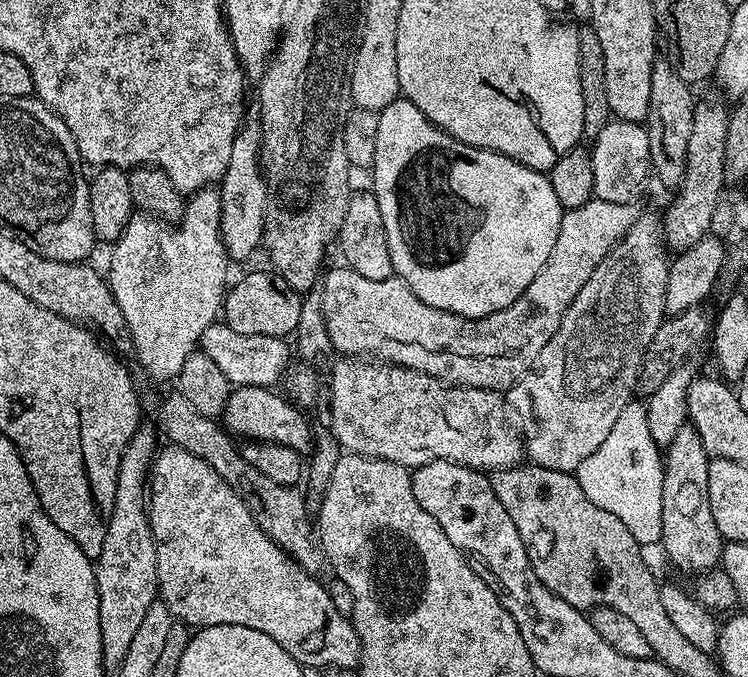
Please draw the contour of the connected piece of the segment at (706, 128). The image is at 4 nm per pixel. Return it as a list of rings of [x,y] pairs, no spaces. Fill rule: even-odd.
[[[697,99],[696,109],[694,110],[694,126],[690,134],[690,146],[686,146],[686,166],[687,172],[684,174],[684,180],[681,182],[676,196],[672,200],[672,205],[665,212],[662,212],[662,223],[664,225],[663,241],[673,253],[679,254],[693,248],[696,243],[710,233],[710,218],[714,215],[714,206],[722,203],[720,196],[726,191],[724,182],[724,167],[726,166],[726,134],[728,133],[728,113],[729,105],[724,105],[723,99],[703,100]]]

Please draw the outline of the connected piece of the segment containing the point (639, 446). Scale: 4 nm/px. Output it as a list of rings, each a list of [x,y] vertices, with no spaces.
[[[630,403],[618,414],[618,422],[614,422],[606,442],[576,468],[574,475],[586,498],[590,498],[594,506],[602,506],[602,510],[615,514],[641,546],[660,544],[664,461],[661,445],[650,438],[648,410],[643,403]]]

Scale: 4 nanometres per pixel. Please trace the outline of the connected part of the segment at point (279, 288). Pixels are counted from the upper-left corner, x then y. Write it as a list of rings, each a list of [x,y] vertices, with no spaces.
[[[267,271],[248,272],[229,287],[222,309],[223,323],[228,324],[230,330],[238,330],[238,334],[291,337],[298,326],[301,293],[292,289],[275,271]]]

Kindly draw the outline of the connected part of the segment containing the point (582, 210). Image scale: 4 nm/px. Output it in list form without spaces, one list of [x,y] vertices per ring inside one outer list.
[[[593,199],[586,206],[567,209],[558,226],[558,238],[554,241],[554,250],[550,250],[550,258],[546,258],[546,266],[538,270],[534,282],[526,286],[526,290],[506,310],[498,310],[489,316],[477,320],[468,320],[446,310],[438,310],[434,306],[426,306],[401,276],[393,274],[390,278],[375,280],[362,278],[354,269],[347,266],[332,268],[323,273],[326,326],[330,334],[330,342],[337,353],[348,358],[372,358],[390,364],[401,364],[404,368],[418,370],[422,374],[430,374],[444,384],[458,388],[485,388],[491,392],[503,393],[518,383],[522,374],[530,370],[530,366],[542,354],[542,346],[554,338],[558,326],[564,317],[564,311],[574,302],[578,290],[586,286],[590,274],[606,258],[606,254],[634,226],[638,209],[635,203],[619,204]]]

